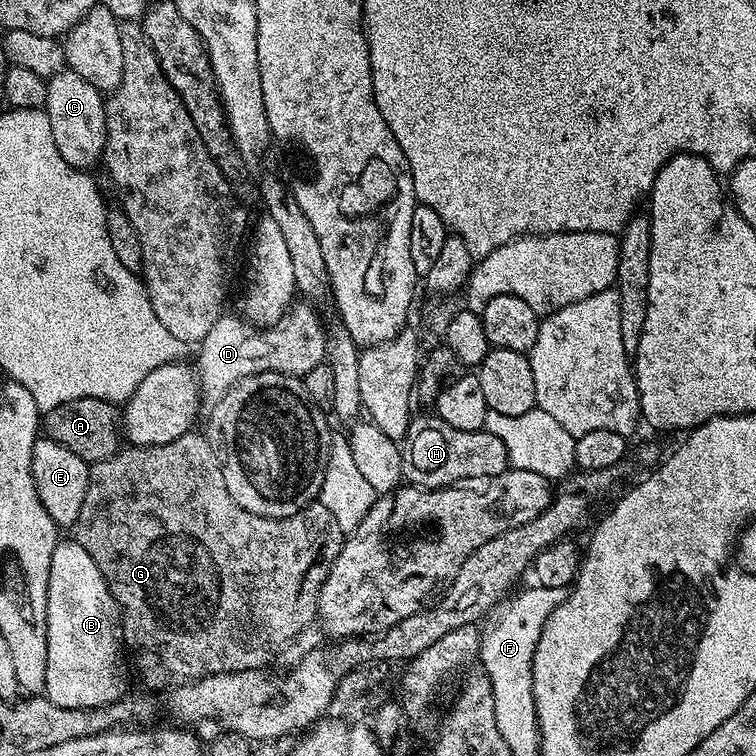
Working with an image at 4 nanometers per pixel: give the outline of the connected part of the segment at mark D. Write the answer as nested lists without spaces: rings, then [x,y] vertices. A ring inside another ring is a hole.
[[[296,302],[276,324],[251,324],[239,315],[225,314],[210,326],[210,334],[198,345],[194,371],[200,381],[200,399],[211,406],[230,391],[232,385],[263,372],[281,372],[287,376],[303,377],[314,366],[325,363],[328,337],[326,324],[320,321],[313,305]]]

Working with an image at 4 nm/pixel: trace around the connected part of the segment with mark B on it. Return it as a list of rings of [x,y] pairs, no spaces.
[[[74,538],[61,539],[54,550],[54,558],[50,558],[48,605],[46,606],[46,682],[44,683],[43,695],[50,702],[67,708],[105,708],[115,700],[121,700],[129,691],[128,672],[130,676],[130,664],[126,659],[124,626],[120,618],[120,608],[106,586],[106,578],[102,578],[102,570],[98,570],[98,566],[94,566],[94,558],[90,558],[90,554],[86,554],[86,550],[82,550],[78,541]]]

